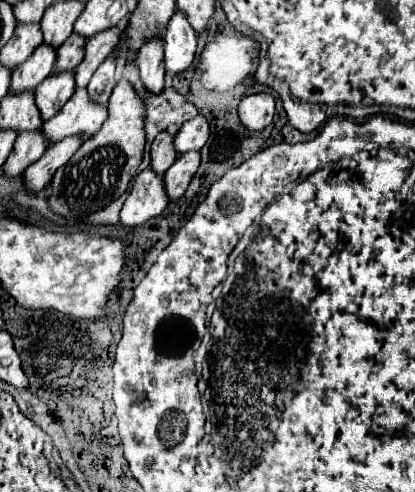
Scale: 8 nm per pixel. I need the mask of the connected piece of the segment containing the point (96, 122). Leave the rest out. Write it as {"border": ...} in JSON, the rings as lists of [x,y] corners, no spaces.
{"border":[[[76,89],[62,111],[42,125],[42,135],[48,145],[54,145],[64,137],[90,139],[94,133],[98,133],[106,117],[108,111],[104,105],[94,105],[86,89]]]}

